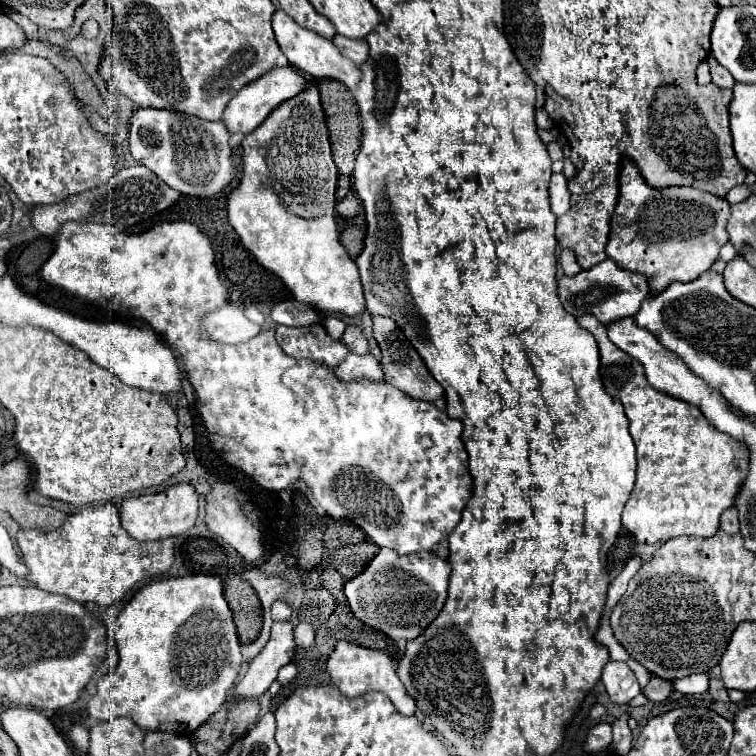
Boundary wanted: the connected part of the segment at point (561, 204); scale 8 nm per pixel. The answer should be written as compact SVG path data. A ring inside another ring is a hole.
M553 173L551 177L551 187L549 187L549 197L551 197L551 211L561 217L571 209L571 193L567 187L567 179L565 175L557 175Z

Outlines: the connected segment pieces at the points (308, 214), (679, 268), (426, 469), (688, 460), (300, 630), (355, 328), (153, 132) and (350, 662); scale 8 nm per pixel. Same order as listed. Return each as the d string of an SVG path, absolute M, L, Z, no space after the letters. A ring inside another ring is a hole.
M309 83L297 97L283 101L243 143L243 177L227 197L227 217L245 249L269 271L277 273L291 289L297 301L319 311L333 311L355 317L365 311L359 271L339 241L335 223L337 167L331 159L331 145L325 127L325 115L315 83Z
M633 163L621 165L619 175L619 203L611 219L611 233L607 243L607 257L613 259L621 269L639 271L649 277L653 285L651 295L663 291L673 281L693 281L703 271L707 271L719 257L719 249L729 241L725 235L725 223L729 219L727 199L689 187L671 187L665 191L651 191L651 187L641 179Z
M69 221L61 227L59 235L55 237L55 251L49 257L49 261L41 267L41 277L57 287L63 287L65 291L83 297L88 302L94 304L97 302L99 308L104 308L103 304L111 303L111 315L120 316L121 309L127 317L131 319L143 319L147 323L151 323L151 327L155 329L155 333L159 333L165 343L181 355L181 359L185 361L185 369L187 369L187 377L191 381L191 385L197 391L197 409L205 421L205 427L209 431L209 439L213 443L213 449L217 453L221 453L225 457L225 461L241 471L245 471L247 475L251 475L261 487L269 489L269 491L279 491L285 489L287 485L291 485L295 479L303 479L311 489L313 495L317 499L317 503L327 511L327 515L335 517L335 519L349 519L353 523L357 523L379 547L389 547L395 549L399 555L409 555L409 553L417 553L417 551L431 551L437 547L439 541L447 539L453 531L453 527L457 527L457 523L461 521L461 511L465 509L471 493L473 493L473 477L469 475L467 469L467 449L463 443L463 423L459 423L457 419L451 419L445 411L439 411L437 407L433 407L431 403L425 401L417 401L411 399L407 395L403 395L401 391L397 391L393 385L373 385L373 383L345 383L339 381L333 371L329 371L327 367L321 367L321 363L309 363L305 359L293 359L289 355L285 355L281 351L281 347L275 341L275 333L273 329L261 331L259 335L255 335L253 339L245 341L245 343L237 343L237 345L225 345L225 343L217 343L217 341L209 341L203 335L203 327L197 323L199 317L211 309L217 309L225 303L227 299L227 287L221 283L217 267L215 267L215 253L211 247L211 241L197 229L197 225L187 223L187 221L175 221L175 223L161 223L155 225L153 229L149 229L147 233L141 235L125 235L119 229L111 227L111 225L101 225L101 223L79 223L79 221Z
M595 315L577 321L597 339L603 387L623 403L637 447L637 481L623 509L623 527L641 545L657 545L673 537L709 539L719 529L721 513L733 507L733 497L747 475L747 447L713 429L695 405L653 389L641 363L609 339L607 327Z
M299 623L295 627L295 643L297 647L307 649L313 643L313 627L309 623Z
M347 325L345 333L343 333L343 341L345 341L345 345L347 345L353 353L357 353L357 355L369 353L367 337L363 335L363 327L361 327L361 325Z
M135 109L131 117L129 129L129 151L135 161L149 167L159 179L163 179L169 187L177 189L183 195L191 197L215 197L223 193L235 177L235 169L231 163L231 149L227 145L229 133L221 121L201 121L193 115L165 111L165 109Z
M339 641L335 645L335 651L329 655L327 659L327 673L333 681L333 685L345 695L345 697L355 697L355 695L365 695L369 691L381 691L385 693L397 707L397 711L401 711L401 715L413 715L415 713L415 701L407 695L403 683L399 681L395 669L393 669L393 661L387 653L377 651L377 649L367 649L367 647L359 647L347 641Z

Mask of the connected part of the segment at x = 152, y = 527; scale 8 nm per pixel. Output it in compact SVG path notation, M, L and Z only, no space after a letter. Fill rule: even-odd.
M179 483L161 493L149 493L139 497L123 499L119 505L121 525L129 533L129 537L147 543L147 541L163 541L167 537L177 537L195 527L199 515L199 495L193 485Z

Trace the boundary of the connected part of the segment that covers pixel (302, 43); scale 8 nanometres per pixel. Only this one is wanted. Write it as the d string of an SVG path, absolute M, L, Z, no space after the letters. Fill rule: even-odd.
M277 9L277 11L273 13L271 23L273 23L275 39L277 39L281 51L285 53L285 57L289 59L291 65L301 67L303 71L307 71L307 73L313 75L315 79L325 79L325 77L327 77L327 79L337 79L337 81L345 83L349 89L355 89L357 79L359 79L359 75L361 75L361 73L359 73L359 67L353 65L353 63L349 63L349 59L345 59L345 57L337 51L337 47L333 47L333 43L331 43L329 39L321 37L319 33L313 33L313 31L309 31L309 29L299 27L299 25L297 25L291 17L287 17L281 9Z

